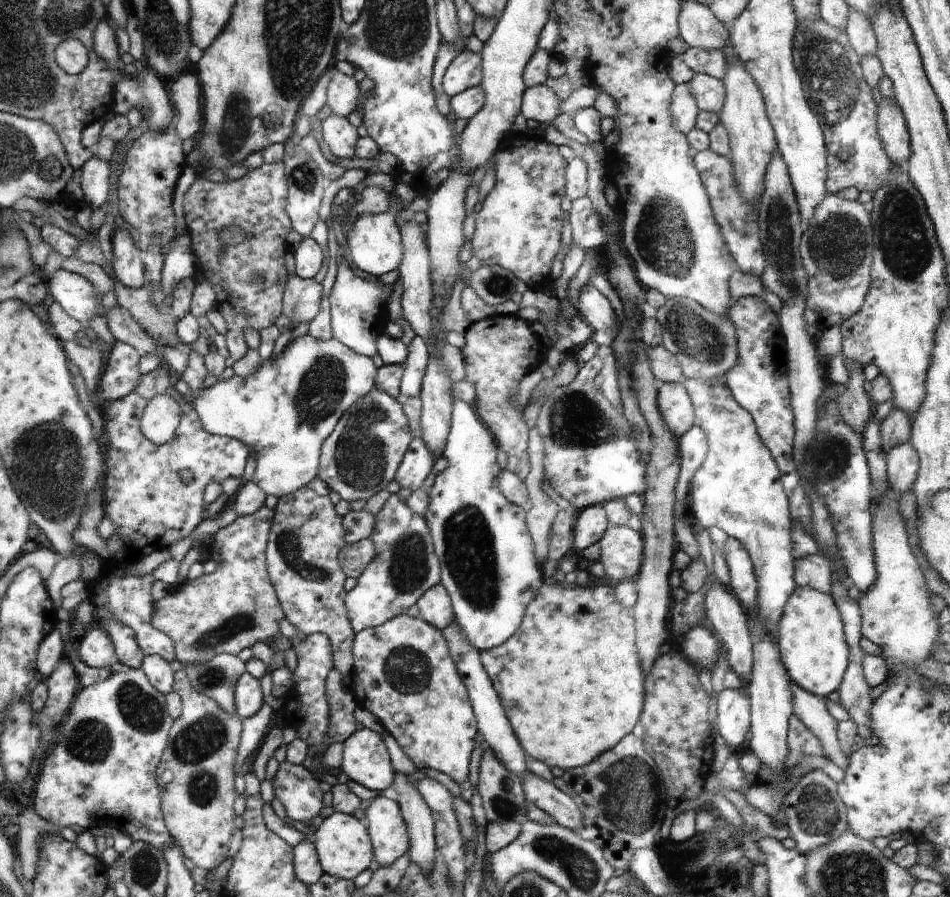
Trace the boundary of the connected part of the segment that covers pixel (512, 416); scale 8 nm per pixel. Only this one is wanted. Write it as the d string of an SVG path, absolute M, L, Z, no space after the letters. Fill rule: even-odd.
M494 313L485 322L480 320L468 327L465 331L466 343L461 348L466 363L465 380L474 386L476 393L476 410L479 411L480 418L487 423L488 430L495 434L500 450L506 452L506 469L517 474L523 481L530 470L526 454L528 426L522 412L518 412L512 404L512 396L518 388L518 382L546 360L548 349L540 340L541 335L543 333L540 329L531 326L517 314Z

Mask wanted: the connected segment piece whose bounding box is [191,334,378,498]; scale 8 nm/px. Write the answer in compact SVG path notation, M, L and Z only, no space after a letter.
M307 334L290 341L282 354L264 361L252 376L234 375L229 380L218 381L211 388L193 392L191 397L207 432L242 440L256 455L252 481L266 495L290 497L317 476L324 440L339 425L344 414L371 393L377 377L378 369L372 359L355 354L336 340L324 341Z

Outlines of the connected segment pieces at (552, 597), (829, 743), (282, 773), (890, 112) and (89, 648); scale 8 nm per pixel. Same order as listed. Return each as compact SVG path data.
M550 581L544 583L535 600L527 606L526 616L514 636L494 649L479 651L480 662L490 677L494 690L499 694L504 713L526 756L542 762L546 767L557 766L563 771L568 771L575 767L591 765L595 761L594 758L600 756L600 752L614 748L616 742L620 742L620 738L624 734L632 732L634 724L638 722L638 718L641 718L640 712L642 712L642 704L645 704L646 696L644 674L642 674L644 668L640 668L641 655L639 654L639 647L636 646L636 633L635 612L633 609L624 607L617 598L614 598L612 585L608 585L606 588L606 585L597 583L583 587L576 584Z
M793 683L794 716L822 743L823 756L846 771L849 756L842 751L837 738L837 724L827 710L826 699L821 699Z
M279 762L279 767L271 780L275 798L282 802L287 816L294 822L309 826L312 818L320 816L323 792L320 781L314 780L311 771L304 765Z
M883 98L879 113L879 133L887 154L895 165L904 167L911 156L911 137L902 109L894 98Z
M104 627L92 630L79 643L80 657L88 666L109 669L117 660L115 642Z

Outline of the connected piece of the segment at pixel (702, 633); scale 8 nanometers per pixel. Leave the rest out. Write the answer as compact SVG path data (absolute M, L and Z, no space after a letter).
M700 624L684 635L684 640L679 648L684 650L684 654L687 654L688 658L696 663L696 666L701 666L705 670L718 660L718 644L708 634L708 630L700 628Z

